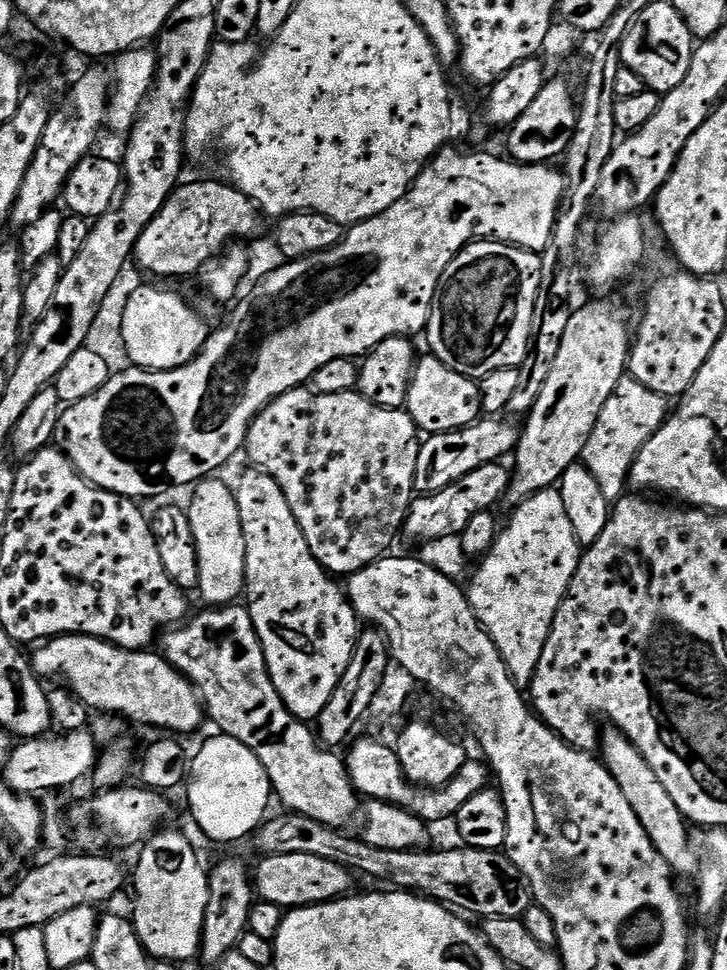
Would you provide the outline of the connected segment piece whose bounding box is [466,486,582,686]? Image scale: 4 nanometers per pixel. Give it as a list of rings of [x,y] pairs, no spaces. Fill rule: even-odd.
[[[559,487],[542,490],[511,511],[508,525],[499,529],[494,546],[479,561],[480,569],[473,574],[472,585],[467,585],[466,595],[478,622],[498,646],[513,682],[528,686],[538,658],[542,658],[546,638],[550,638],[554,614],[558,614],[570,578],[578,570],[582,545],[576,541],[574,526],[570,526]]]

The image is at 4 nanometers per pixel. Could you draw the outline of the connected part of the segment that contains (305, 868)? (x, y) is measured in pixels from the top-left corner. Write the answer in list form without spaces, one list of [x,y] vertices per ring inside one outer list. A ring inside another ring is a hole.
[[[278,854],[266,856],[254,868],[254,892],[261,901],[283,910],[305,908],[311,904],[325,904],[339,900],[353,891],[353,873],[338,862],[318,858],[315,854]]]

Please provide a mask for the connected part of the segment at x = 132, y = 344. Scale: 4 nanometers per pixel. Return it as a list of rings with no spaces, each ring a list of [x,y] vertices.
[[[140,288],[124,304],[124,317],[120,320],[120,336],[124,339],[124,348],[133,365],[146,368],[149,372],[172,372],[189,364],[204,348],[208,341],[210,328],[204,325],[204,320],[179,296],[168,288]]]

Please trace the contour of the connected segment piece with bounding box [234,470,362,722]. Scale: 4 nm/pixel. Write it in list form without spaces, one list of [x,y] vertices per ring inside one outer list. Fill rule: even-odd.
[[[248,470],[248,473],[241,478],[240,485],[235,485],[234,491],[238,502],[238,514],[242,518],[242,534],[246,538],[246,607],[248,613],[252,615],[254,630],[258,634],[266,658],[268,673],[274,682],[274,690],[278,690],[278,694],[284,705],[290,710],[290,714],[294,714],[301,722],[315,721],[326,708],[326,704],[330,702],[335,687],[338,686],[347,667],[350,666],[357,639],[362,631],[361,621],[352,605],[348,603],[345,589],[341,585],[340,588],[336,585],[339,583],[316,561],[310,546],[306,546],[306,534],[302,534],[302,530],[298,526],[298,522],[294,518],[294,510],[290,510],[290,502],[286,502],[286,494],[282,494],[282,486],[278,486],[278,482],[274,482],[274,478],[270,478],[270,474],[259,470]]]

